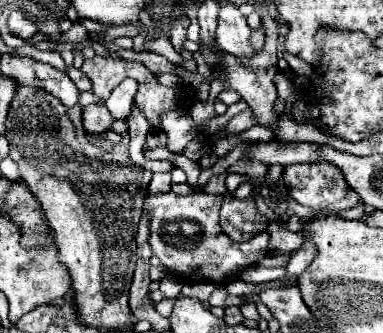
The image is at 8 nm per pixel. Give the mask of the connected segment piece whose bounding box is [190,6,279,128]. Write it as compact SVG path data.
M257 6L257 14L261 16L261 22L263 22L263 30L265 30L265 46L259 54L255 54L249 62L247 58L239 58L239 56L227 56L227 52L223 52L221 48L215 48L215 46L209 46L209 44L199 44L199 52L203 54L211 74L213 74L213 82L211 82L211 89L209 92L208 100L205 103L200 101L196 102L190 109L190 115L195 124L202 125L206 121L216 116L214 110L214 100L219 92L223 90L235 90L241 94L241 98L253 108L257 120L261 126L275 126L277 122L277 114L271 110L273 102L277 100L277 90L275 90L275 84L273 84L273 78L277 74L277 38L279 38L279 30L277 30L277 24L275 20L271 18L267 6Z

